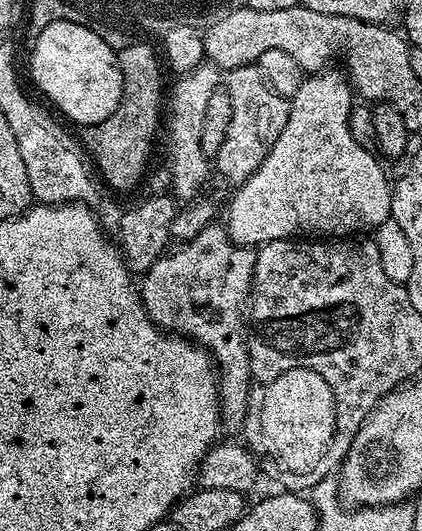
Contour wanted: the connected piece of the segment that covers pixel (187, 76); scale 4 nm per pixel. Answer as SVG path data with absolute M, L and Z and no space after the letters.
M207 62L199 64L193 72L185 72L179 77L180 80L172 88L166 100L166 132L168 128L168 156L172 159L172 189L171 195L180 202L191 202L205 191L208 184L208 168L210 172L210 158L202 150L202 126L206 126L206 114L208 113L208 103L210 97L214 95L214 90L221 87L221 69L214 67Z

